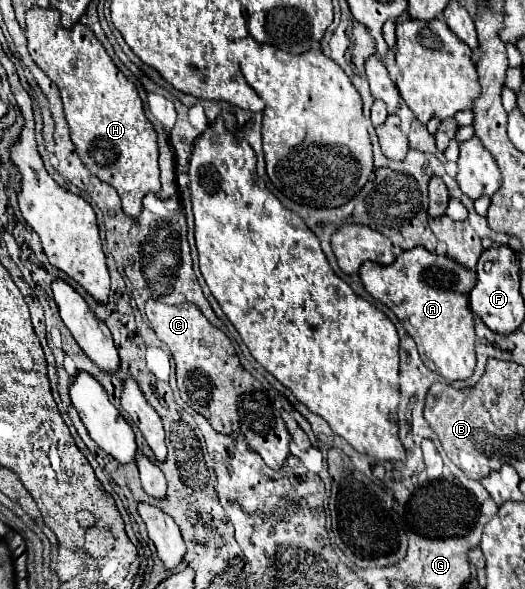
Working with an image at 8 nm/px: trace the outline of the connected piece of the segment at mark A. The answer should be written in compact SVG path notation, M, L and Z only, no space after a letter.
M425 247L403 251L395 263L363 263L359 277L367 293L387 305L405 331L415 339L419 355L431 371L447 381L467 379L475 369L475 327L469 307L469 293L475 287L475 271L455 263L447 255L437 255Z

